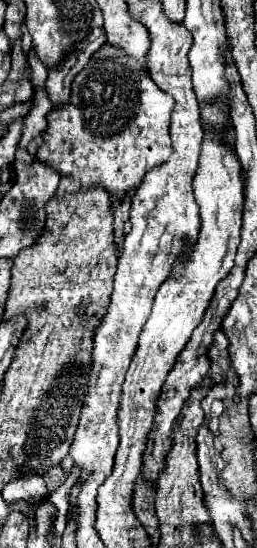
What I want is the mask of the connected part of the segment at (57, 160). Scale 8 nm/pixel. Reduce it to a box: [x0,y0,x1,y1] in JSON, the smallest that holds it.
[36,43,174,205]

